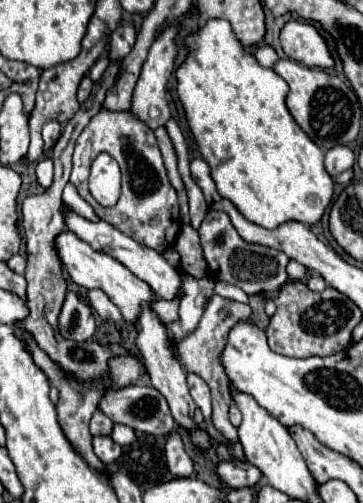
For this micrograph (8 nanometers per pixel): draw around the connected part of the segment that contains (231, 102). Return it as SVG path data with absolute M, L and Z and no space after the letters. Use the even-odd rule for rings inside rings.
M208 19L204 27L184 39L184 47L188 49L188 55L176 69L176 91L198 151L202 153L202 159L210 163L218 193L226 195L246 219L262 227L278 227L278 223L290 219L308 225L318 223L332 199L334 181L324 169L322 149L298 127L286 107L288 83L276 75L274 69L266 69L254 59L254 55L238 41L226 19Z

